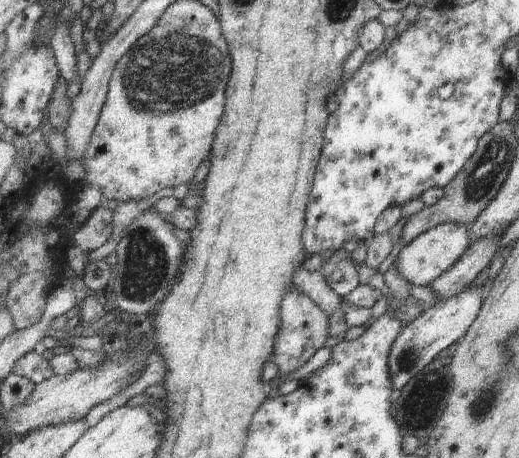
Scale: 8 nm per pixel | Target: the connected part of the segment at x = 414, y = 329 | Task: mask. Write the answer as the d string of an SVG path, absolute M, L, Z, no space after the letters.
M481 287L464 290L458 296L439 300L433 307L423 312L410 324L404 325L403 331L393 342L389 354L388 366L391 370L392 389L402 390L417 374L427 367L440 353L450 345L457 344L466 335L480 315L482 305Z

